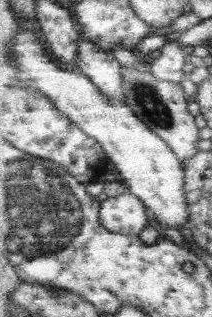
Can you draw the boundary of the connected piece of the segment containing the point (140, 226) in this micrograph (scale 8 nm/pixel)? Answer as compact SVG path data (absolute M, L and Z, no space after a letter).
M127 191L102 201L100 222L109 231L139 235L149 225L147 206L139 197Z

